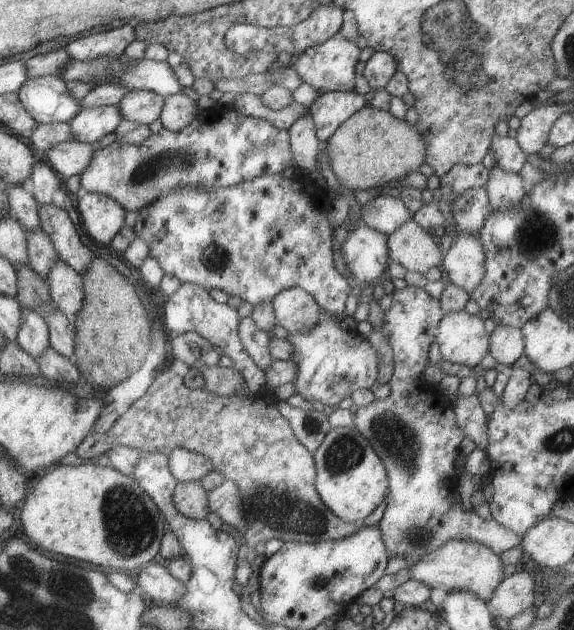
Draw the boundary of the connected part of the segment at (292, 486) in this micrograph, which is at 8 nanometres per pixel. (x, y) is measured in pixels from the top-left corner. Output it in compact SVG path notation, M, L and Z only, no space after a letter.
M165 370L157 374L149 384L145 394L118 415L111 428L103 435L89 433L75 448L79 458L87 460L111 450L113 446L126 446L140 452L158 452L169 456L173 448L184 448L201 454L209 460L213 471L224 479L235 482L243 500L243 518L247 522L244 530L246 547L253 549L259 542L277 538L281 542L318 543L328 540L339 540L351 536L359 530L360 524L343 522L321 502L315 490L315 463L312 453L294 437L289 422L279 414L277 400L271 392L253 394L248 388L241 388L245 396L233 394L230 397L214 395L204 389L189 389L183 385L173 371Z

